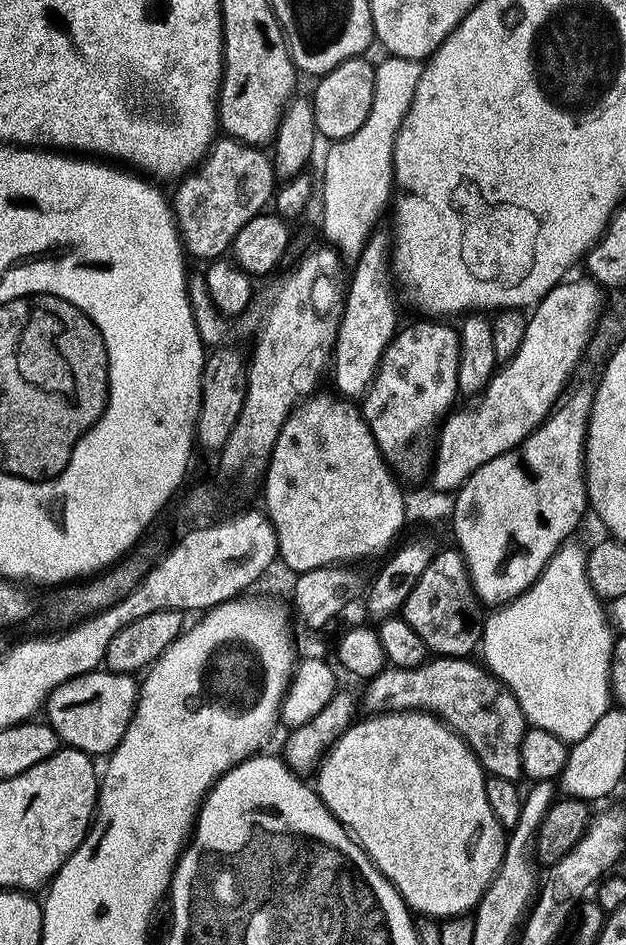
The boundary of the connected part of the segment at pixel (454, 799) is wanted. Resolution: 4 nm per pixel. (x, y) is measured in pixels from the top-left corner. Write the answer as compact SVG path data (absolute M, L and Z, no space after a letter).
M419 710L381 712L368 714L363 718L357 719L345 729L343 734L337 737L335 743L332 744L317 765L314 787L320 800L334 813L336 820L343 824L345 830L356 839L361 850L372 859L376 869L400 891L401 898L404 899L405 904L413 913L435 918L462 916L471 913L481 898L484 897L484 892L490 886L492 879L496 877L496 871L500 869L500 863L504 860L506 843L506 829L495 818L494 811L490 808L490 803L486 798L484 767L480 765L480 760L468 748L462 737L456 735L440 717L432 715L431 712Z

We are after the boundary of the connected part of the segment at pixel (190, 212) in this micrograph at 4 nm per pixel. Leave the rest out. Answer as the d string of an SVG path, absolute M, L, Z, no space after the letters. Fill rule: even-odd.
M231 138L217 139L199 167L185 175L175 185L176 193L170 196L185 253L203 262L221 259L231 249L238 230L242 230L250 218L261 215L267 204L269 207L277 184L267 151Z

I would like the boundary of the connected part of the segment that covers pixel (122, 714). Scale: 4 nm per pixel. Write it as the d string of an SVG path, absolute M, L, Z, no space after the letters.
M97 670L75 676L48 695L47 723L69 748L77 748L93 757L111 754L126 734L136 709L138 680L127 672Z

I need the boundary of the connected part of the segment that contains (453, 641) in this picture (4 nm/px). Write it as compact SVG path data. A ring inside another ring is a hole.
M449 546L435 553L430 562L430 566L426 566L426 570L422 570L422 578L418 578L418 582L414 586L414 590L410 590L410 596L406 598L402 615L404 621L410 626L410 630L414 630L414 634L418 634L418 638L422 638L422 642L428 647L429 653L436 656L458 656L468 658L473 655L480 647L482 639L482 605L476 597L476 591L472 585L472 580L468 576L468 567L464 561L464 553L455 547Z

